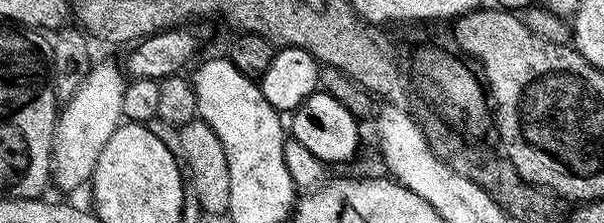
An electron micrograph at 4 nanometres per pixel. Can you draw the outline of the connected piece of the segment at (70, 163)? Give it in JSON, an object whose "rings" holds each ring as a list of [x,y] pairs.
{"rings":[[[97,63],[89,70],[87,78],[77,86],[72,97],[59,109],[56,121],[56,135],[52,141],[52,171],[51,179],[64,192],[72,192],[89,183],[92,178],[92,171],[96,169],[98,158],[110,142],[110,138],[116,133],[122,123],[122,94],[126,83],[126,76],[112,64]]]}

